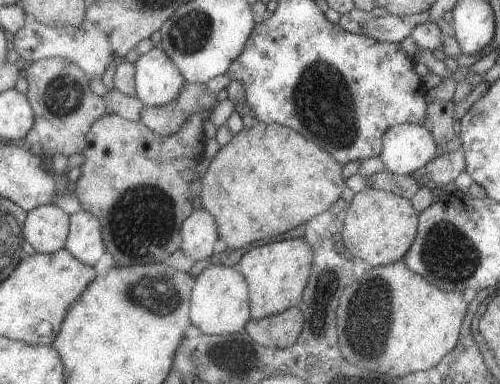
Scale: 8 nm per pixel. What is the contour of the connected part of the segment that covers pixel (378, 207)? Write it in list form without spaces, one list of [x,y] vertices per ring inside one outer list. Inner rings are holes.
[[[367,187],[354,195],[344,217],[344,227],[340,237],[344,245],[352,253],[352,257],[360,257],[370,266],[383,266],[402,260],[409,247],[416,239],[419,223],[419,213],[414,211],[409,200],[393,193]]]

